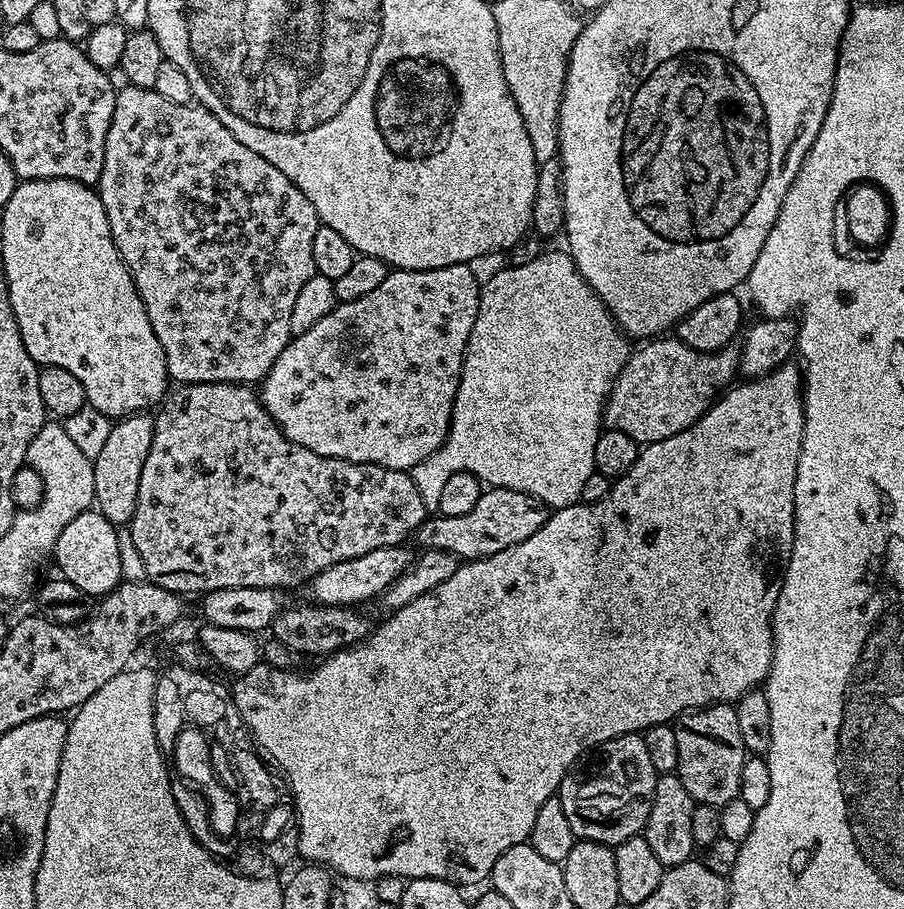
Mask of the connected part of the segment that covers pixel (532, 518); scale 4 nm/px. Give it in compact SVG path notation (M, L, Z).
M488 488L481 491L477 504L466 514L436 514L433 520L432 517L425 519L416 529L414 540L421 544L421 549L449 552L464 562L481 560L490 554L498 554L498 550L506 550L506 546L518 546L518 542L526 542L534 530L548 521L549 515L548 505L530 494L509 488Z

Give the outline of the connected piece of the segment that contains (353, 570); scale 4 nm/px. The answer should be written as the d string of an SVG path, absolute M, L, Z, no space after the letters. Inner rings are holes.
M398 544L378 546L378 550L370 550L370 554L362 554L358 558L350 558L322 570L306 585L306 591L312 595L311 603L325 608L347 608L364 606L360 604L374 599L375 596L376 599L383 597L386 589L412 566L413 553L408 553L406 549L407 547Z

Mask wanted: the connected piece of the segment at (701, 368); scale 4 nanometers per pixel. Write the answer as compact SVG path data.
M652 338L641 348L637 347L628 357L626 366L618 374L614 386L604 403L604 424L608 428L617 428L622 434L630 434L636 443L643 446L662 442L682 430L686 430L702 414L712 407L714 401L737 379L740 367L740 348L729 346L719 348L716 352L699 352L686 346L678 338Z

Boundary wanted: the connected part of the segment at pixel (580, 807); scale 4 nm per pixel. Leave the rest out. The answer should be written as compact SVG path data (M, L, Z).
M631 732L625 736L610 738L610 742L605 744L599 744L597 748L591 749L576 767L570 769L560 783L558 795L562 802L562 810L566 810L570 830L574 830L574 834L581 840L609 846L626 842L626 838L631 836L641 835L650 818L650 806L657 779L658 773L654 770L654 762L650 762L643 735Z

